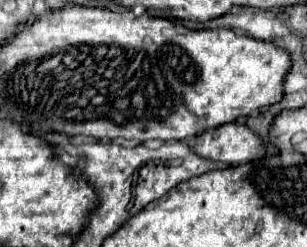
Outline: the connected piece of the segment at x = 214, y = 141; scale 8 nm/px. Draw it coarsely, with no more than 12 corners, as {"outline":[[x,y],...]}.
{"outline":[[245,123],[199,135],[197,155],[227,165],[265,157],[267,147]]}

